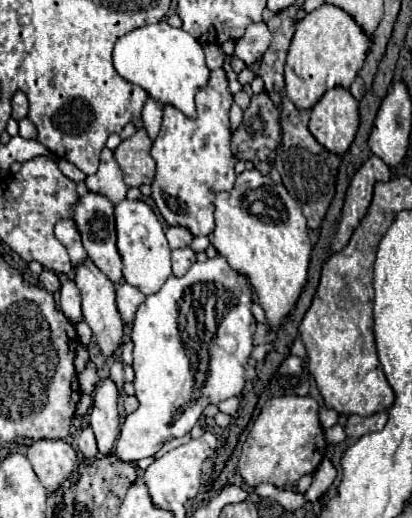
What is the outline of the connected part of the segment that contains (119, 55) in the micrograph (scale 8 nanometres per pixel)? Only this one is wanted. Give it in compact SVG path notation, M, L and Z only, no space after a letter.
M166 21L134 29L120 37L114 47L114 67L126 81L140 85L152 99L180 109L186 117L196 117L194 95L206 87L210 77L202 45L184 29L170 27Z

